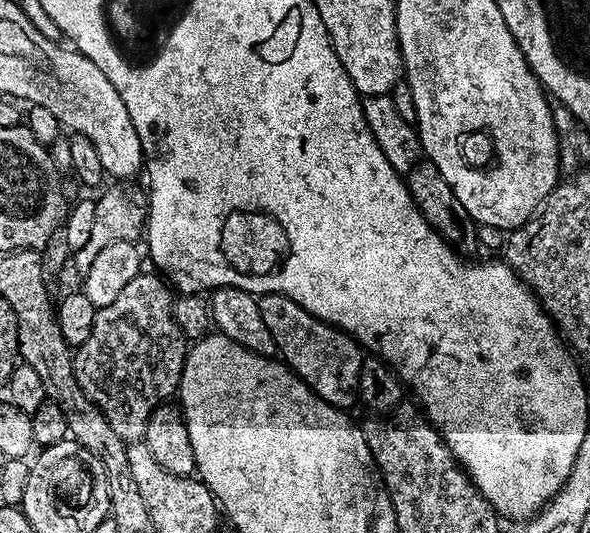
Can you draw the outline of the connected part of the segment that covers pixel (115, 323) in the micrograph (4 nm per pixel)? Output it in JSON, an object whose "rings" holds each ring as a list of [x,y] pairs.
{"rings":[[[140,272],[128,280],[128,285],[112,304],[95,309],[92,336],[73,351],[76,380],[84,396],[88,396],[88,400],[106,417],[112,432],[127,444],[145,439],[148,416],[169,399],[166,398],[169,394],[171,397],[177,391],[188,353],[188,339],[174,319],[171,287],[157,273],[146,273]]]}

